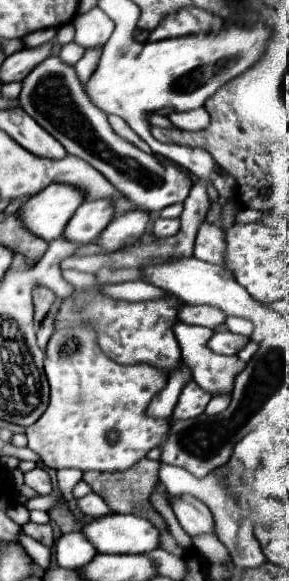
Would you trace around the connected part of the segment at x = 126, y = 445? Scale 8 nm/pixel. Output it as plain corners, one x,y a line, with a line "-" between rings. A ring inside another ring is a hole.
80,324
80,326
74,326
74,328
58,328
54,330
48,346
46,346
46,360
44,360
44,370
46,370
46,376
48,376
48,382
50,382
50,404
46,408
46,412
40,416
38,422
34,422
32,426
26,428
26,436
28,436
28,448
38,452
42,462
50,468
80,468
80,470
100,470
100,472
124,472
128,468
132,468
132,464
140,462
142,458
146,458
146,454
156,448
156,446
162,446
166,440
168,440
168,432
170,432
170,418
150,418
146,414
146,408
148,404
152,402
152,398
166,386
168,382
168,376
164,370
160,368
154,368
150,364
136,364
136,366
120,366
112,360
108,360
108,356
100,350
98,342
96,342
96,330
90,326
90,324
-
110,432
116,432
118,438
114,442
108,440
108,434

